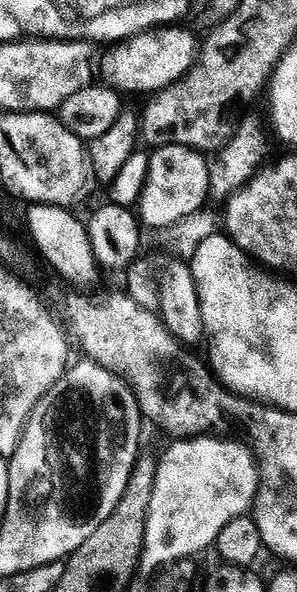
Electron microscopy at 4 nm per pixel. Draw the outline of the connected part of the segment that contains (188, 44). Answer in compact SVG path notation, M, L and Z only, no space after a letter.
M191 30L185 31L168 31L164 35L164 39L159 39L156 33L143 33L133 35L131 38L125 39L123 42L117 42L111 48L112 51L112 76L106 80L107 86L115 88L117 92L124 91L148 91L147 93L155 93L164 91L172 83L176 83L183 75L192 67L198 54L198 39Z

